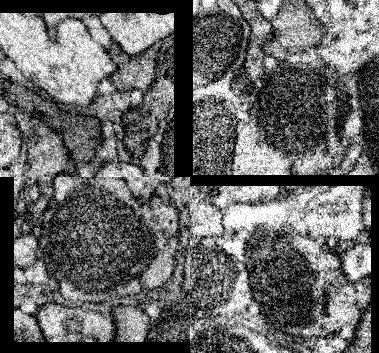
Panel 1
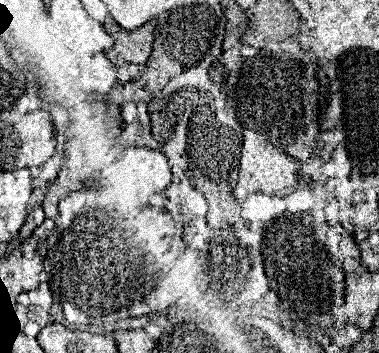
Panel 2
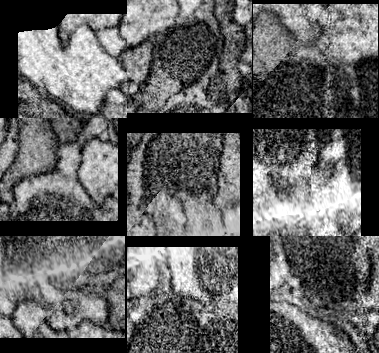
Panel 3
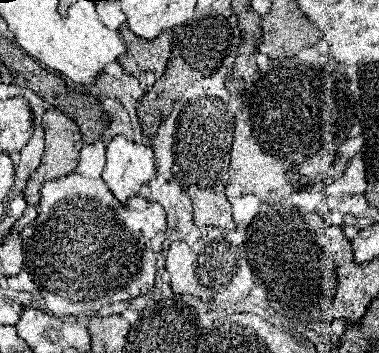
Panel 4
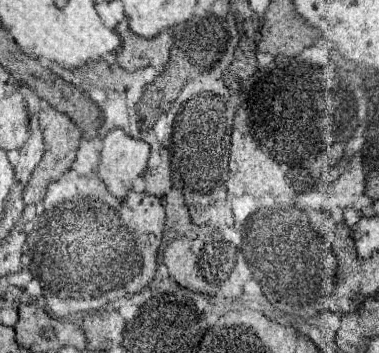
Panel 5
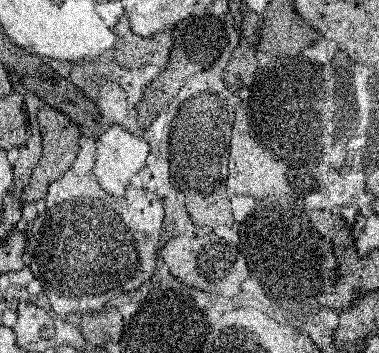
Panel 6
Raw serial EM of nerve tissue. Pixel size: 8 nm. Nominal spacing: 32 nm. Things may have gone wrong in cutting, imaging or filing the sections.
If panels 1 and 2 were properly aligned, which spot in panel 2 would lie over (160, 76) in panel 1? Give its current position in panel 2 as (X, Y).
(158, 53)

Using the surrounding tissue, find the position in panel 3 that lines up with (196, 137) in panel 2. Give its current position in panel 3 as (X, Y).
(155, 164)

